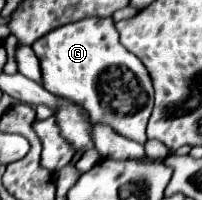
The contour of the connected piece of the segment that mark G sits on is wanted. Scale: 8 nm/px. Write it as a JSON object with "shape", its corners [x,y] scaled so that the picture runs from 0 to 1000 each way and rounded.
{"shape":[[[416,90],[297,130],[158,220],[208,340],[208,420],[238,460],[396,520],[465,620],[545,630],[564,660],[683,720],[723,710],[723,610],[762,520],[762,450],[703,310],[594,210],[554,90]]]}

